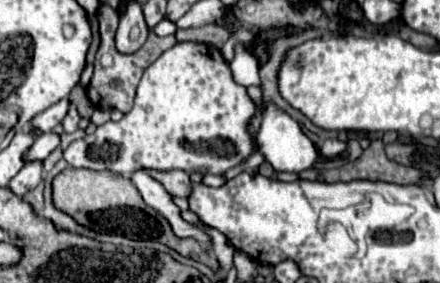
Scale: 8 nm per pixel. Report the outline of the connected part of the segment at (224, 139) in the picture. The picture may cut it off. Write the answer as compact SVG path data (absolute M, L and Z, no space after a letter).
M176 43L164 51L142 75L134 105L120 121L108 121L96 129L96 133L86 135L70 143L64 151L64 159L72 167L84 167L94 171L112 171L122 177L130 177L140 169L172 171L182 169L186 173L202 175L224 175L228 169L240 165L254 153L256 139L252 137L250 121L256 115L256 105L246 93L246 87L232 79L230 67L220 53L220 49L204 43Z

